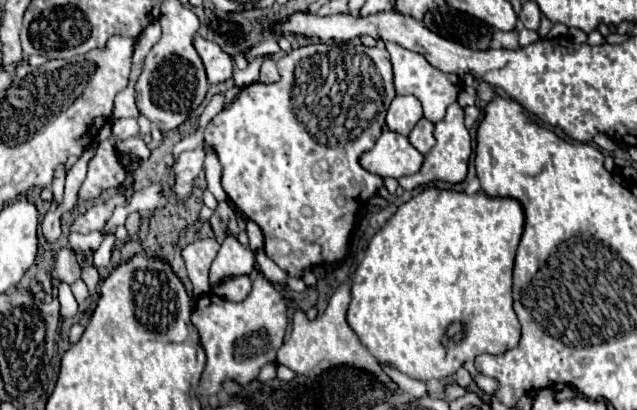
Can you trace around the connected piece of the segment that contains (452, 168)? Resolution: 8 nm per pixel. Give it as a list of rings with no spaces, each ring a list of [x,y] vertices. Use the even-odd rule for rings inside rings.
[[[455,102],[447,108],[447,114],[443,120],[439,120],[439,124],[435,124],[435,146],[431,148],[431,152],[425,156],[425,162],[421,166],[421,170],[413,176],[405,176],[399,180],[399,186],[403,186],[405,190],[413,190],[415,186],[421,184],[433,184],[437,180],[449,182],[449,184],[457,184],[463,182],[467,176],[467,162],[471,156],[471,136],[469,130],[463,124],[463,108]]]

